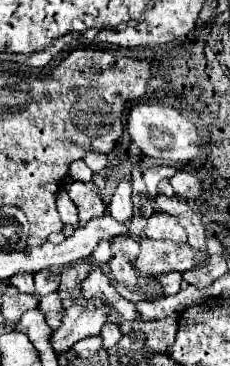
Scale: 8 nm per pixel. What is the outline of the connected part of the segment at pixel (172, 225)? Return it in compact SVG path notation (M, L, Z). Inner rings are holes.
M154 212L146 222L144 234L152 240L172 240L172 242L186 240L184 228L180 228L180 222L166 212Z

